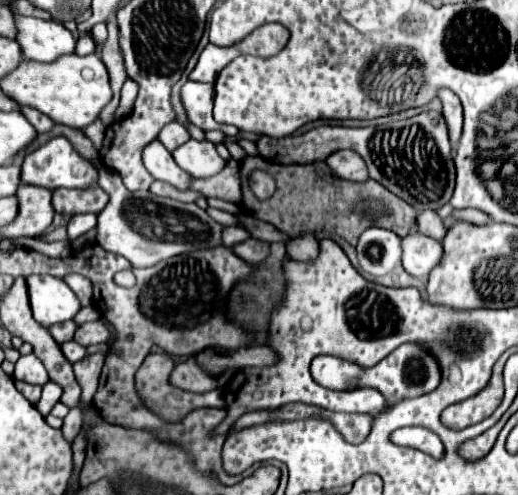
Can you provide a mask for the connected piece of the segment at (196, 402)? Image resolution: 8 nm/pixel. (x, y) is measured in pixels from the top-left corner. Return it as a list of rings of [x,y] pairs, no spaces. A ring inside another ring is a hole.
[[[149,353],[137,371],[137,391],[139,391],[141,399],[145,401],[145,405],[149,405],[153,411],[157,411],[157,415],[163,415],[163,419],[167,419],[167,421],[179,421],[181,417],[185,417],[189,411],[193,411],[197,407],[225,409],[225,401],[221,397],[221,391],[217,391],[217,389],[207,391],[207,393],[191,393],[191,391],[173,387],[169,383],[169,375],[171,375],[173,367],[175,367],[175,363],[167,353]]]

